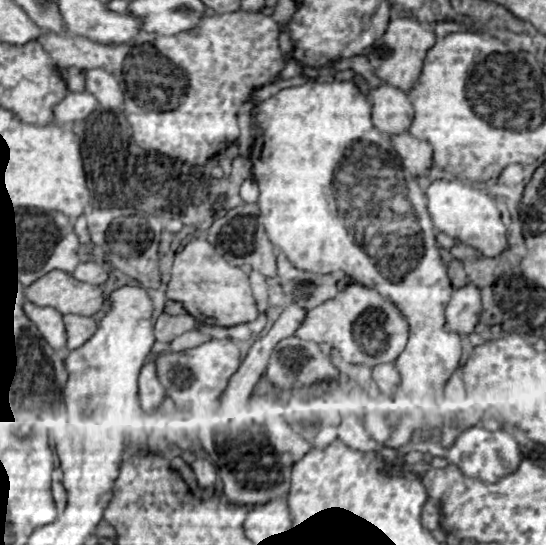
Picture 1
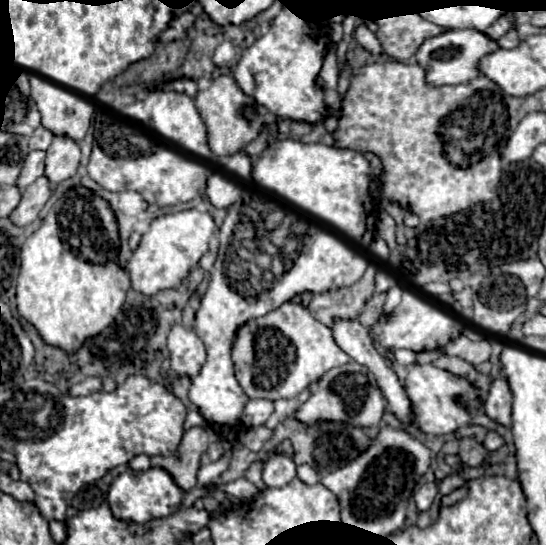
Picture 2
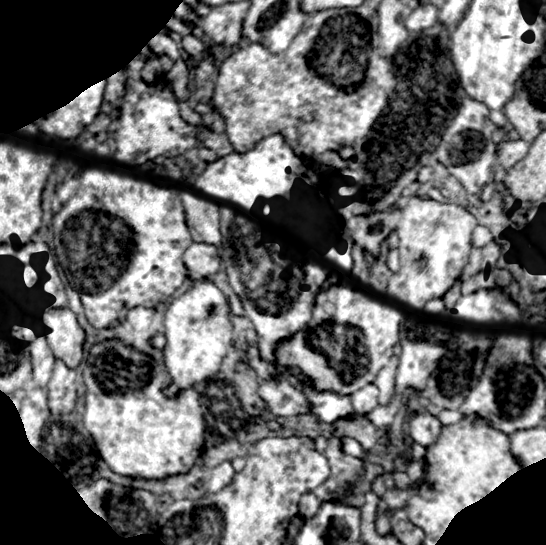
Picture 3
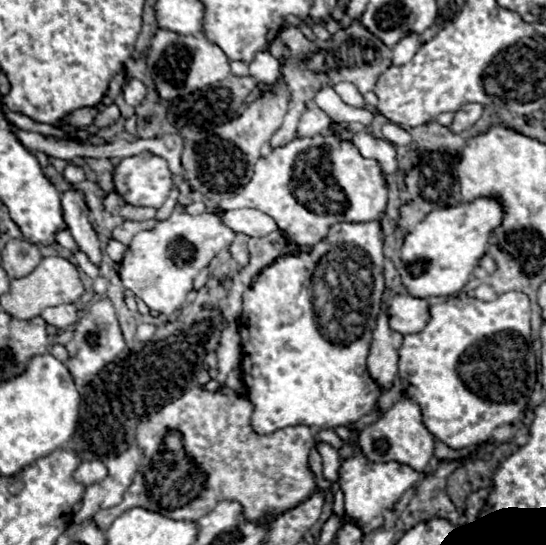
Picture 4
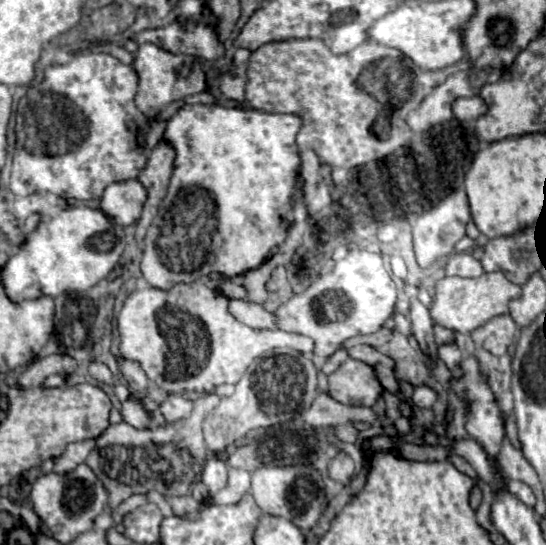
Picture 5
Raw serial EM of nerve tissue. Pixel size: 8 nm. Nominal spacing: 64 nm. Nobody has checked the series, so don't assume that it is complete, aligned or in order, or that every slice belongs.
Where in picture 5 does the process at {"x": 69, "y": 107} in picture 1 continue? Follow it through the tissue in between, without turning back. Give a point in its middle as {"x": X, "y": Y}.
{"x": 465, "y": 109}

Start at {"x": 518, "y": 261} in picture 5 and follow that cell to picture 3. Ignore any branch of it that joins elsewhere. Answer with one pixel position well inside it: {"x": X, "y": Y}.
{"x": 545, "y": 94}

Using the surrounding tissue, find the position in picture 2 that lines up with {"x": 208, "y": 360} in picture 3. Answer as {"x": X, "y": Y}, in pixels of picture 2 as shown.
{"x": 154, "y": 282}

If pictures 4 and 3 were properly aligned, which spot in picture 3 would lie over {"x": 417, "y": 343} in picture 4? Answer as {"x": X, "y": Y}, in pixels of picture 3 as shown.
{"x": 179, "y": 245}

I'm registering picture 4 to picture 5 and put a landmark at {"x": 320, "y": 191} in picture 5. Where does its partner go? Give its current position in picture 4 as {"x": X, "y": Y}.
{"x": 220, "y": 359}

